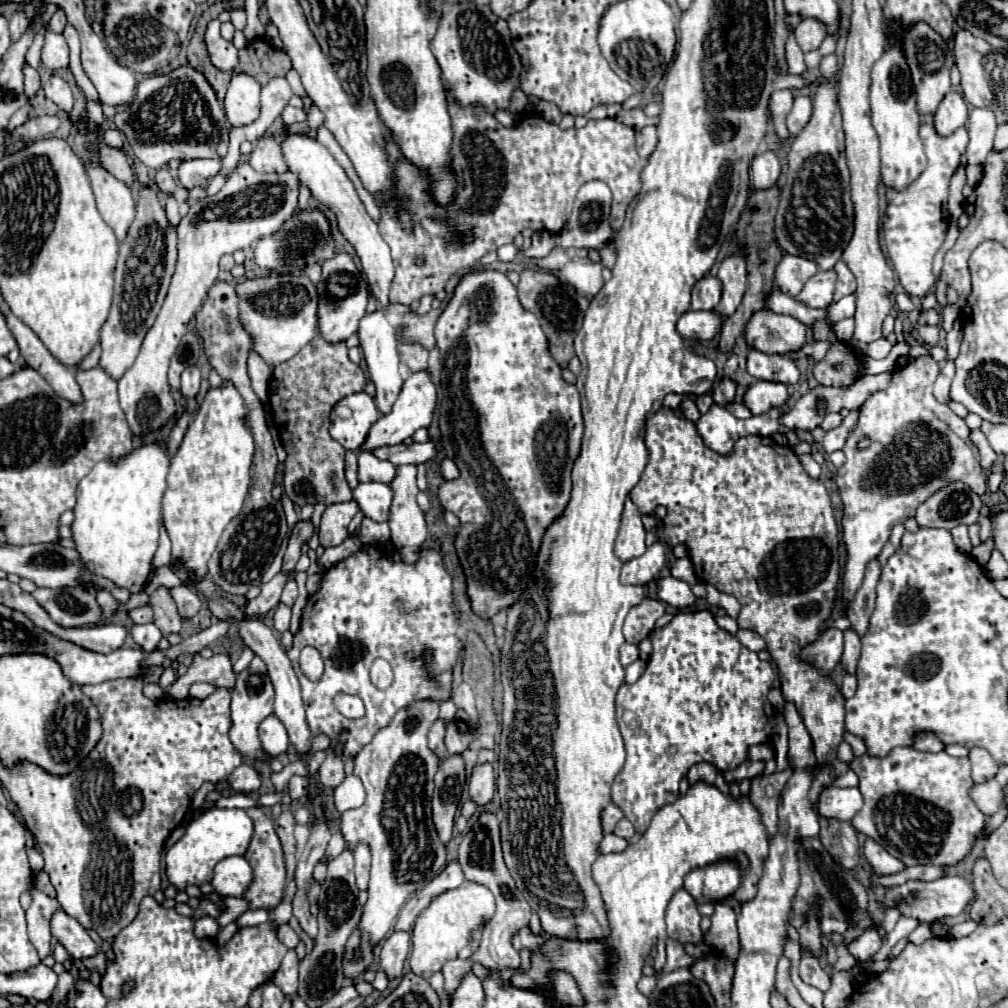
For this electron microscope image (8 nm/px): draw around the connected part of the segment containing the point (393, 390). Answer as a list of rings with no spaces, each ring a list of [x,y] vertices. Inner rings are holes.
[[[374,310],[364,314],[364,318],[360,320],[360,346],[364,350],[364,358],[372,376],[372,382],[376,386],[376,406],[378,410],[390,412],[394,400],[400,394],[402,388],[402,376],[400,376],[400,356],[398,356],[398,340],[396,340],[396,328],[388,322],[386,314],[382,310]]]

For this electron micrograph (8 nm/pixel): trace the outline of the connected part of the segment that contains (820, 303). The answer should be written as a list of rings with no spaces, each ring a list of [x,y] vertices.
[[[818,270],[816,276],[812,276],[812,280],[808,280],[808,284],[804,284],[804,288],[796,296],[796,300],[800,300],[802,304],[806,304],[810,308],[826,308],[832,302],[834,286],[836,286],[836,272]]]

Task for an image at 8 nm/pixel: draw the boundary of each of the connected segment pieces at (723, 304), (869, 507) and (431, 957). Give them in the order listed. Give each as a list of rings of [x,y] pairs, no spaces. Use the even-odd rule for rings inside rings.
[[[730,256],[722,262],[718,270],[718,280],[722,282],[722,298],[720,304],[714,308],[716,314],[722,318],[732,316],[744,296],[746,288],[746,264],[742,256]]]
[[[920,356],[894,372],[890,388],[874,392],[858,408],[858,424],[842,448],[846,464],[836,472],[836,486],[844,502],[844,608],[852,602],[868,562],[882,552],[892,528],[914,518],[916,508],[926,502],[930,494],[936,494],[954,482],[968,484],[976,494],[984,494],[986,490],[986,474],[980,466],[980,454],[934,414],[938,402],[932,396],[932,386],[938,374],[938,362],[932,356]],[[862,436],[872,438],[872,444],[866,450],[854,448]]]
[[[464,882],[456,890],[446,890],[436,896],[426,910],[418,916],[418,922],[412,930],[412,954],[410,966],[422,978],[430,978],[434,972],[440,972],[446,960],[458,956],[458,952],[468,944],[472,932],[486,924],[496,912],[494,894],[476,882]]]

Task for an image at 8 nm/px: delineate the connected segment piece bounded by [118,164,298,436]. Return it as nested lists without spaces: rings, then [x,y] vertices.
[[[240,164],[226,178],[224,188],[216,196],[208,196],[208,198],[198,200],[196,204],[190,206],[188,214],[178,224],[178,262],[176,262],[176,272],[172,276],[172,282],[170,282],[166,300],[162,304],[162,310],[160,310],[154,326],[148,330],[134,366],[118,380],[120,406],[126,414],[128,426],[130,426],[134,436],[144,436],[148,432],[154,432],[154,430],[162,428],[176,414],[176,402],[170,394],[170,386],[168,386],[168,380],[166,380],[168,362],[170,362],[174,350],[178,348],[180,338],[188,332],[188,324],[194,318],[196,310],[202,306],[208,288],[218,280],[218,260],[220,260],[220,256],[224,252],[234,254],[236,250],[244,250],[256,238],[278,232],[282,228],[282,224],[294,216],[296,208],[298,208],[298,180],[296,180],[296,176],[292,176],[292,172],[286,172],[284,176],[260,174],[250,164]]]

